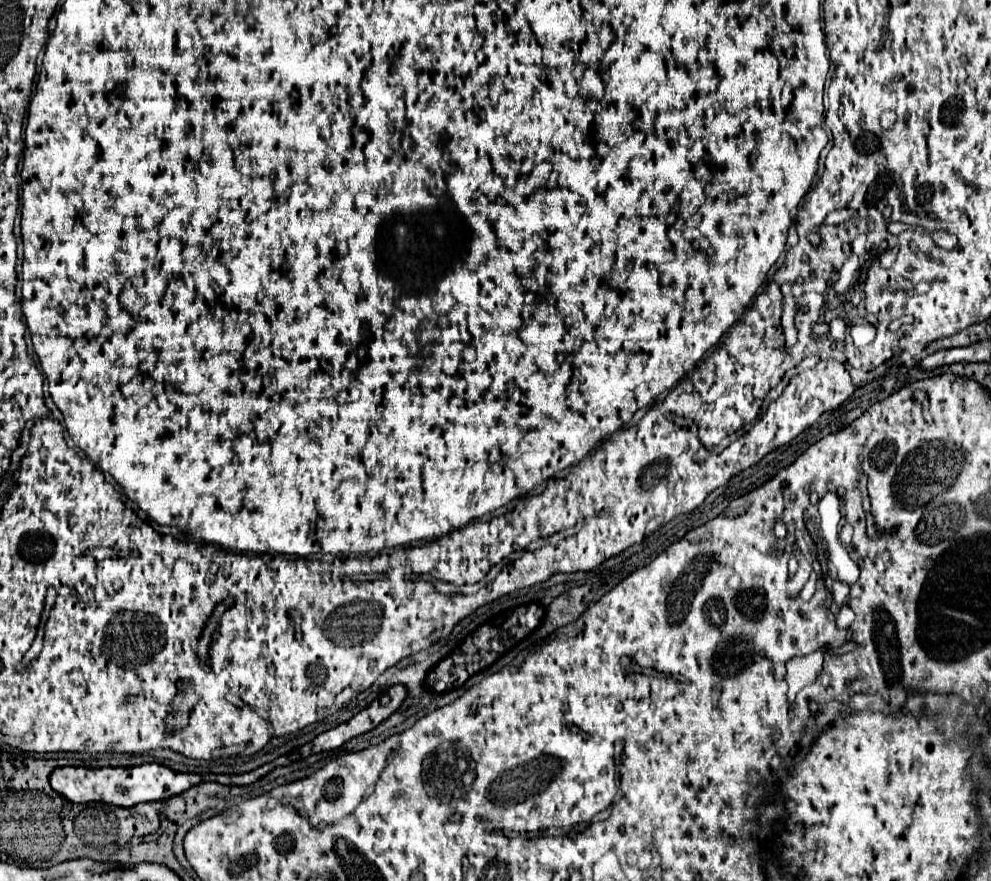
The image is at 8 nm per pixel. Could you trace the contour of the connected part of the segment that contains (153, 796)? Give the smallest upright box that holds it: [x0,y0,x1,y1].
[51,764,205,808]

